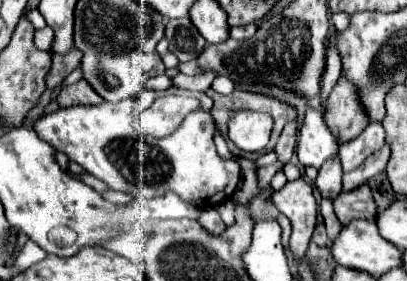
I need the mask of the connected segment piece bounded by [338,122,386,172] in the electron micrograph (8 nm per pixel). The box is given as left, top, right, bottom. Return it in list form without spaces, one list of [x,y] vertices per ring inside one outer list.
[[[370,122],[358,138],[354,138],[352,142],[344,142],[340,146],[338,156],[340,156],[340,162],[342,162],[342,170],[344,172],[354,170],[366,156],[380,150],[384,140],[386,140],[386,134],[382,130],[382,124],[380,122]]]

